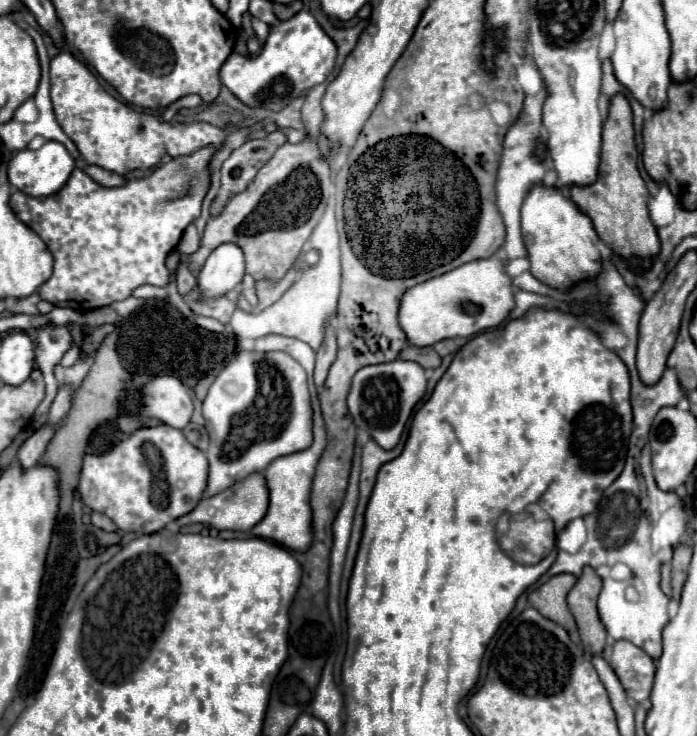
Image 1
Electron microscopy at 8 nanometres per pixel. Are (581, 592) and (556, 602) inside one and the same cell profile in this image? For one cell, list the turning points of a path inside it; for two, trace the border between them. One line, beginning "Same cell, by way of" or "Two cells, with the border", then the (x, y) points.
Two cells, with the border (577, 578), (576, 584), (568, 593), (567, 604), (570, 608), (570, 611), (572, 612), (572, 615), (574, 616), (581, 637), (581, 644)

